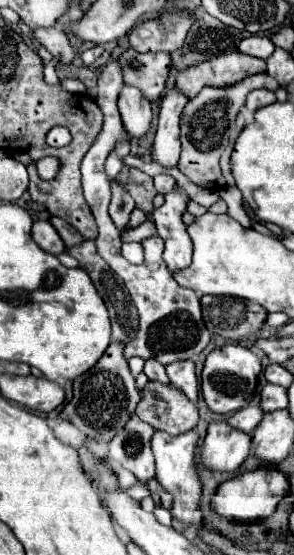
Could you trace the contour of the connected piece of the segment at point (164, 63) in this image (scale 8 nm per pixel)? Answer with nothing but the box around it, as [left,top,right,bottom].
[118,48,172,102]

